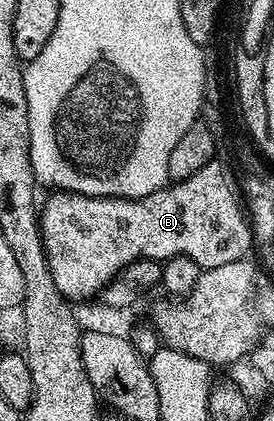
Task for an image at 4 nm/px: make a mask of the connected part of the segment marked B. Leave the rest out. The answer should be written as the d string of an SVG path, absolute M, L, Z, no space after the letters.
M216 160L205 164L201 168L197 168L197 172L193 172L193 176L172 181L166 188L153 192L144 198L137 199L94 198L93 196L85 196L84 194L70 194L68 190L48 193L51 195L48 196L47 203L41 206L41 209L38 211L39 233L43 237L43 251L47 255L48 271L53 278L53 284L57 286L57 292L72 304L86 303L100 293L105 284L105 279L110 280L114 278L124 266L128 266L131 262L138 262L140 258L166 260L178 254L184 254L190 260L195 260L202 271L221 268L221 264L233 264L234 262L246 259L248 257L247 249L250 251L253 246L251 224L249 215L245 209L245 202L241 197L240 179L237 177L236 171L232 170L222 160Z

